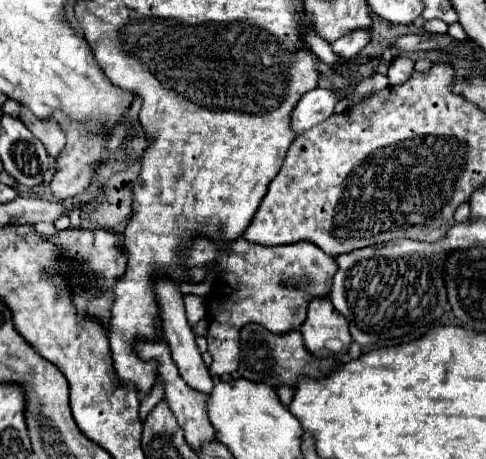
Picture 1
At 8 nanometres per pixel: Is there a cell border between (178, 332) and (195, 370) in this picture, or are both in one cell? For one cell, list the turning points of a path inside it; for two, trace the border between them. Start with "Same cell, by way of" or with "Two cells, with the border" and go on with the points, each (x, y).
Same cell, by way of (188, 350)

